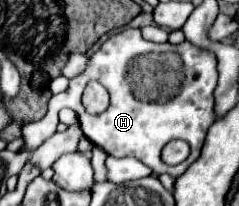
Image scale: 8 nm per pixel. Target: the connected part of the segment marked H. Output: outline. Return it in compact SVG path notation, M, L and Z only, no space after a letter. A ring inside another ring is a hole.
M127 27L125 31L119 31L117 35L109 37L99 47L99 51L95 51L89 57L89 65L85 73L71 79L69 89L65 93L51 97L47 115L43 119L23 127L23 137L25 137L23 149L35 151L45 139L49 139L55 133L59 123L57 121L59 109L73 107L73 111L79 115L83 135L91 143L103 147L113 157L135 157L147 167L151 167L155 175L169 173L175 179L193 161L197 161L207 129L217 119L215 97L213 97L215 85L217 85L215 65L217 61L209 51L201 51L187 41L181 45L171 45L171 43L155 45L151 41L145 41L139 29ZM91 79L99 81L109 91L109 97L111 97L109 107L101 115L89 115L85 113L81 105L85 83ZM181 87L183 87L183 99L175 99ZM171 139L183 139L191 147L189 159L185 159L183 163L175 167L165 165L161 161L161 149Z

